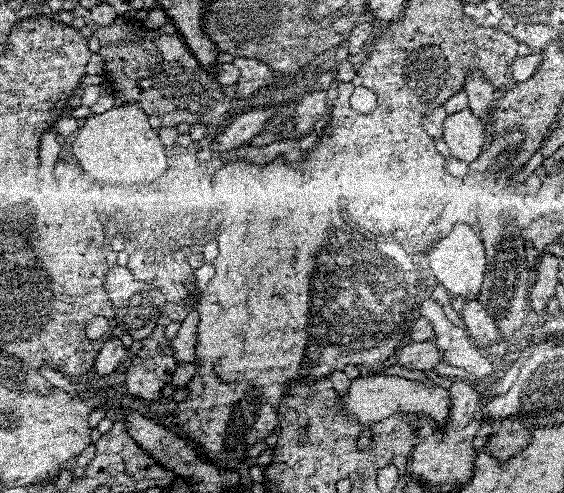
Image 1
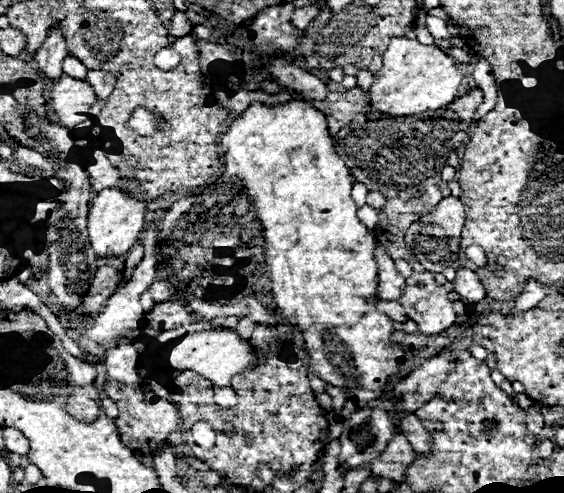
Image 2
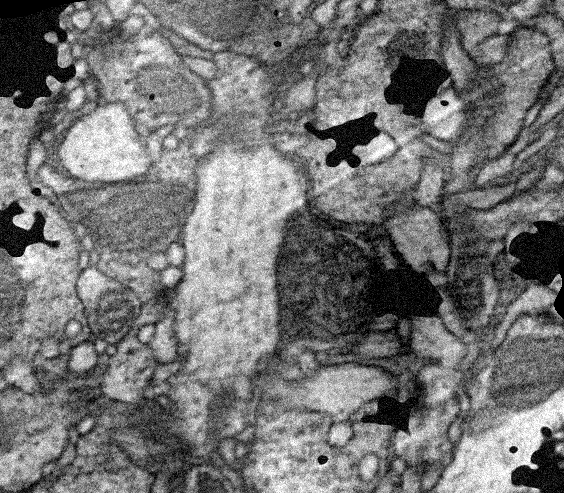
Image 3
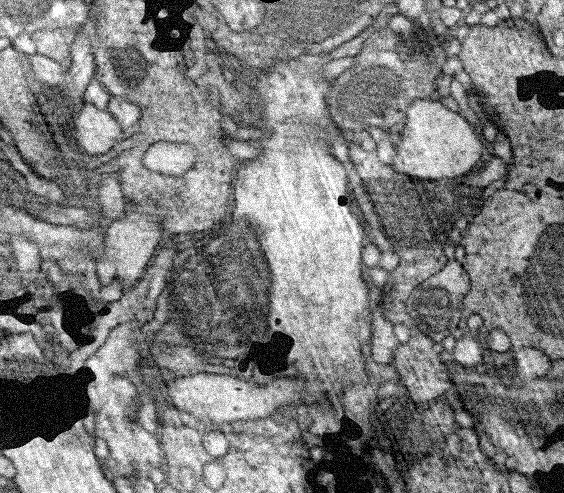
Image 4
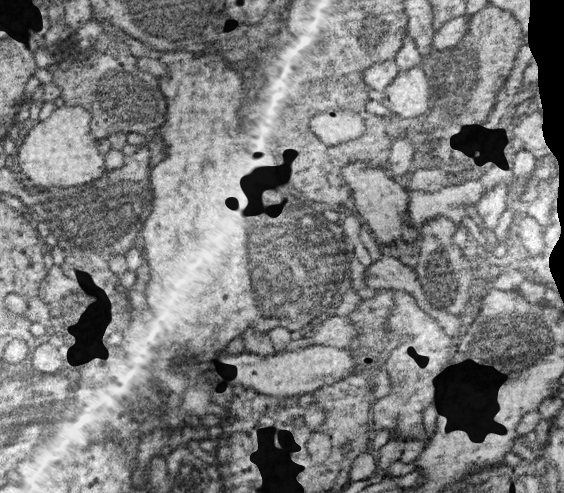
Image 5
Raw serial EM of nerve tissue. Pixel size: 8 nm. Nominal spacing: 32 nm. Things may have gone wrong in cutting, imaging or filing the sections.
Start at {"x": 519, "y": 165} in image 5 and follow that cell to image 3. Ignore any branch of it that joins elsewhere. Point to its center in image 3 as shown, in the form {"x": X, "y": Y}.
{"x": 555, "y": 174}

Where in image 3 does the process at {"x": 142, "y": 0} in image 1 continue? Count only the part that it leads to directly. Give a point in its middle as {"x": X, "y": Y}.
{"x": 120, "y": 0}

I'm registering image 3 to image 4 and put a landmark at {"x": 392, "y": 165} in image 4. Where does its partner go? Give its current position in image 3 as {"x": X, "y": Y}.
{"x": 147, "y": 166}

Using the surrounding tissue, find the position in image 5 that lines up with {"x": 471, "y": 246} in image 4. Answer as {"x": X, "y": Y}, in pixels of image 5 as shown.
{"x": 36, "y": 256}

